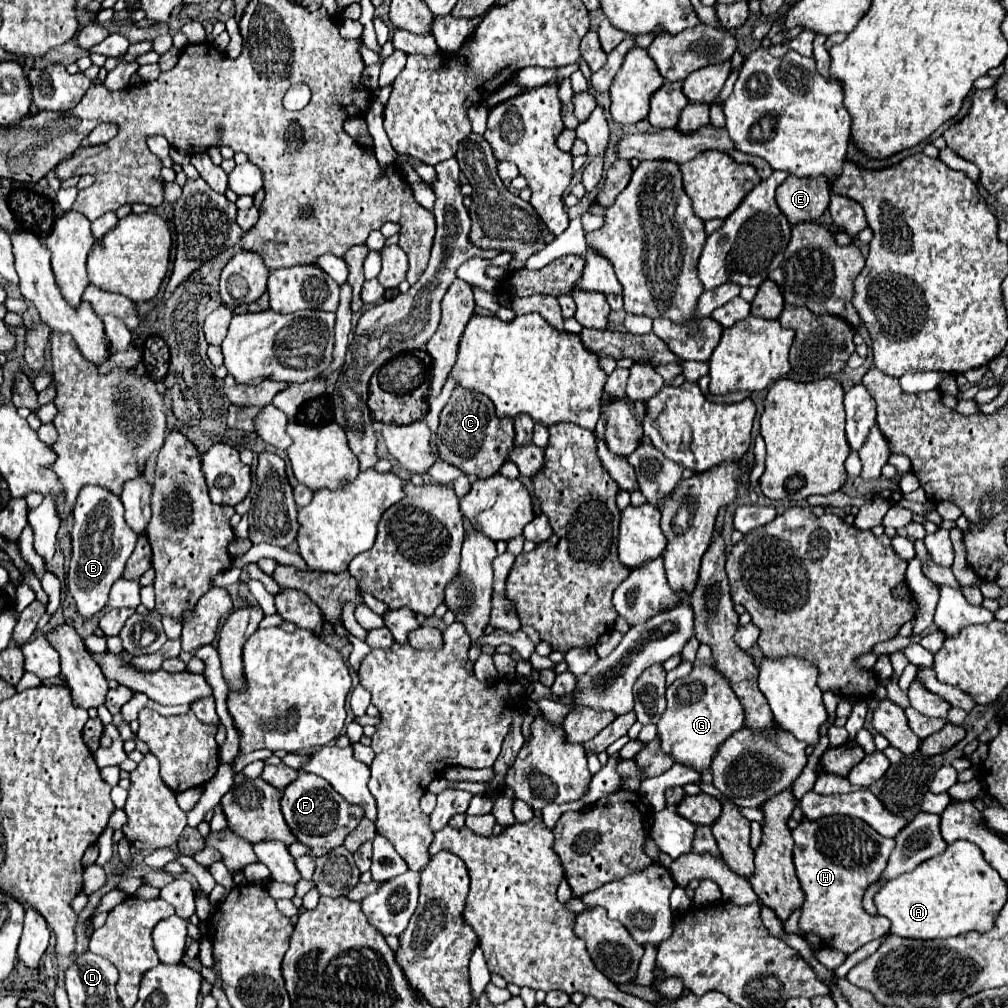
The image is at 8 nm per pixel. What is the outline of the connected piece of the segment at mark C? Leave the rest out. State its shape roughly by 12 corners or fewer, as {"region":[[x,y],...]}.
{"region":[[456,387],[440,413],[440,459],[496,475],[514,421],[482,393]]}

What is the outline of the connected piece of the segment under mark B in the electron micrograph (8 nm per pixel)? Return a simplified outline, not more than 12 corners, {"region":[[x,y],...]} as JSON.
{"region":[[84,487],[68,591],[90,619],[136,547],[122,501]]}

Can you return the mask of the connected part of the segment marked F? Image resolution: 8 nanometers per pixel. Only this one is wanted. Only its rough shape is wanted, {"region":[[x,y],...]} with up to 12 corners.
{"region":[[322,777],[284,789],[294,837],[322,857],[364,817]]}

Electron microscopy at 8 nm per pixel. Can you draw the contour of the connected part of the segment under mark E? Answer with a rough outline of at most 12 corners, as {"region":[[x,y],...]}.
{"region":[[824,177],[788,179],[776,203],[788,221],[814,221],[830,203]]}

